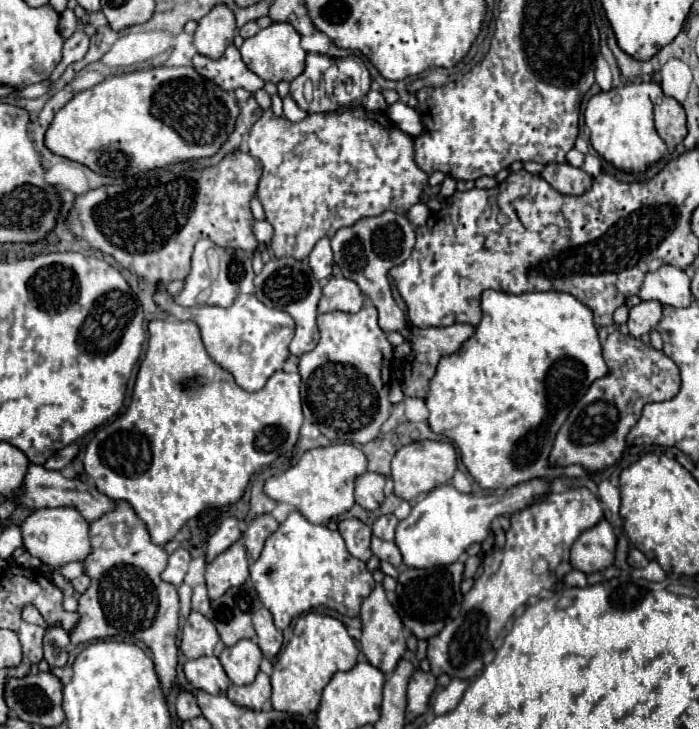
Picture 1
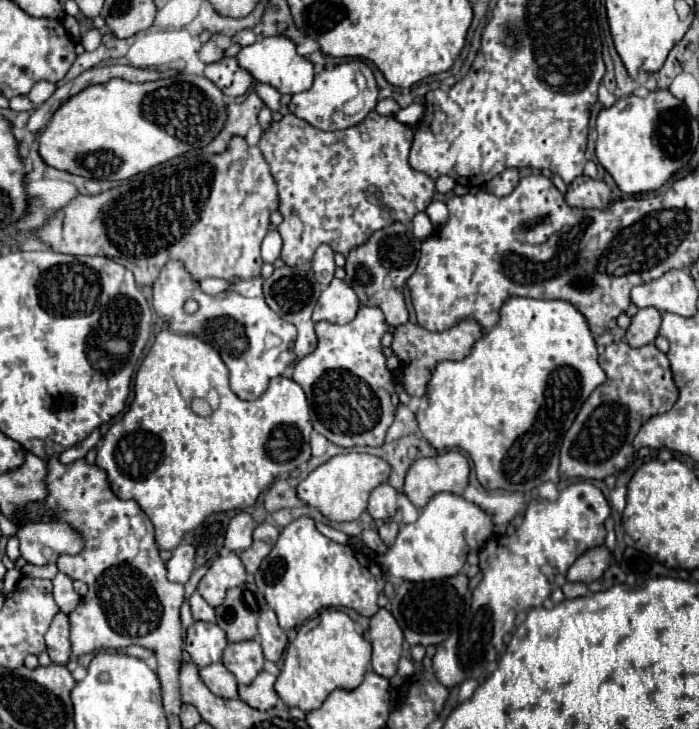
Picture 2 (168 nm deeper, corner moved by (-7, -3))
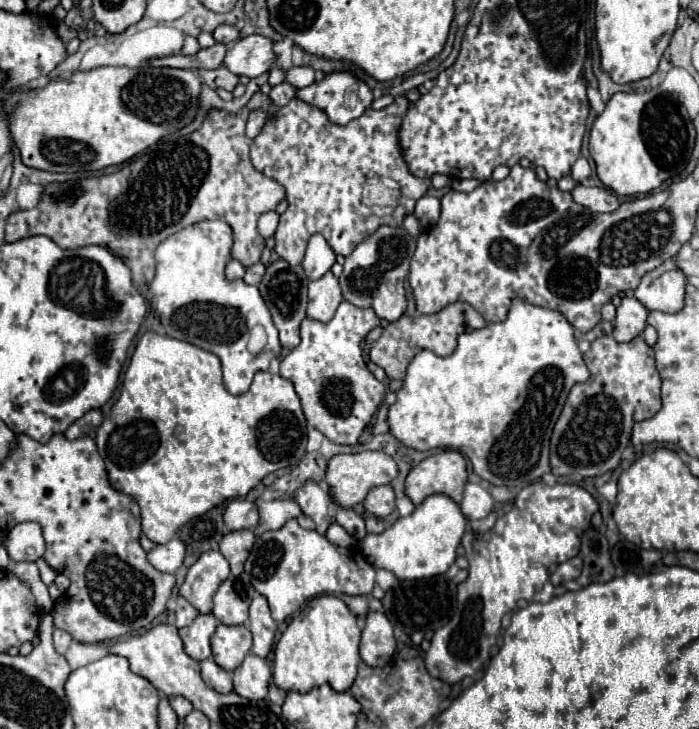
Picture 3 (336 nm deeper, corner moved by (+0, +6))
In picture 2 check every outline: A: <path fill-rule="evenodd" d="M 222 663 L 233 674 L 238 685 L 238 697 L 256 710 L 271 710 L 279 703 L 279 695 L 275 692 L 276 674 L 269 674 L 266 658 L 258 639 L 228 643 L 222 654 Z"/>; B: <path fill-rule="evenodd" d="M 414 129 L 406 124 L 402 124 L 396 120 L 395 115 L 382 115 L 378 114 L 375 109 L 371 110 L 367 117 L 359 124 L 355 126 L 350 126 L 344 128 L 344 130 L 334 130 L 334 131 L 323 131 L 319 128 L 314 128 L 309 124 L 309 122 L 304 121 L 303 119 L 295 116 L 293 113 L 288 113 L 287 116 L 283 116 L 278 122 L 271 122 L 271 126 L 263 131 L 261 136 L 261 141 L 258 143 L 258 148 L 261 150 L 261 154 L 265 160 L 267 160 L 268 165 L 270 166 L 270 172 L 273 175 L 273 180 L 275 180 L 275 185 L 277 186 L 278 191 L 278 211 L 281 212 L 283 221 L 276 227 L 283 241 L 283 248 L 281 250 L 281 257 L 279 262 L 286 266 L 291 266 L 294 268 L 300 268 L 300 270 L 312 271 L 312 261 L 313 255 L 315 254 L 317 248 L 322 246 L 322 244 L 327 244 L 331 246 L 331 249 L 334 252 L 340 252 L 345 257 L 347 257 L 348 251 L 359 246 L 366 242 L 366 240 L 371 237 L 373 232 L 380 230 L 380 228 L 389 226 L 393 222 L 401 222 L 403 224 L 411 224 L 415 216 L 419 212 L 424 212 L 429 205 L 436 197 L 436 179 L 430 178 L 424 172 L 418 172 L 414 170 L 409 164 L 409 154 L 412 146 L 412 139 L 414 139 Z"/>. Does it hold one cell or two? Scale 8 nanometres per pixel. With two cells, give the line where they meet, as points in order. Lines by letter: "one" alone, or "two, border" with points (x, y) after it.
A: two, border (265, 668), (248, 684), (238, 686)
B: one

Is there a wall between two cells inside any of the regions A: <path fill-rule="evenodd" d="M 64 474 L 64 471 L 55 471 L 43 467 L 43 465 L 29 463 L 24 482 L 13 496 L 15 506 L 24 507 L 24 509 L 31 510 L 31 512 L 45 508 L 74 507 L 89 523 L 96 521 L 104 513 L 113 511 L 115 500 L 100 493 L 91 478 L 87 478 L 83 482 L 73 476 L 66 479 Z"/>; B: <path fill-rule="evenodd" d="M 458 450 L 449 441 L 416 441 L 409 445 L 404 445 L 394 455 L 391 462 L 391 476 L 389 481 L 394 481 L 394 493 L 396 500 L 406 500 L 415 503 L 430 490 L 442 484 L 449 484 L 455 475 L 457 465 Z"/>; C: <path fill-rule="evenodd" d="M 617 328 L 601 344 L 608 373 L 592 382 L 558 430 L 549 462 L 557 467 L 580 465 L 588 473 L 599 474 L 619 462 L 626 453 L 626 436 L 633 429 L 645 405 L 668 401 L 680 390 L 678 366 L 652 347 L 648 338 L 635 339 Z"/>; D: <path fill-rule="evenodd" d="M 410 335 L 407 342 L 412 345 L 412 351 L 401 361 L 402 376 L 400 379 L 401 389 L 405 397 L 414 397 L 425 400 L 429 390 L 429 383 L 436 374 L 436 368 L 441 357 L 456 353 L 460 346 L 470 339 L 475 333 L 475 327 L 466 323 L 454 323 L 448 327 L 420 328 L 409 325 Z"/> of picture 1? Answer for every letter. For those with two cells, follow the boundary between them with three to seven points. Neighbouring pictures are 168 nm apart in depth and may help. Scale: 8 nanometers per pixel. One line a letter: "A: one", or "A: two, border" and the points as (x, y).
A: one
B: one
C: one
D: one

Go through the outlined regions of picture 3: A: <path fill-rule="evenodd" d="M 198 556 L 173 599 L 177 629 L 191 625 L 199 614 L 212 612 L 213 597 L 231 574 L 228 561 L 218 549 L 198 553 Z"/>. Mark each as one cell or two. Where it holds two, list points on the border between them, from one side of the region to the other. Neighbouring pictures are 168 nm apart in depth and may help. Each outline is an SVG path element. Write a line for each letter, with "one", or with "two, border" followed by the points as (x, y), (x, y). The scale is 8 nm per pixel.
A: two, border (178, 595), (181, 595), (199, 613)

